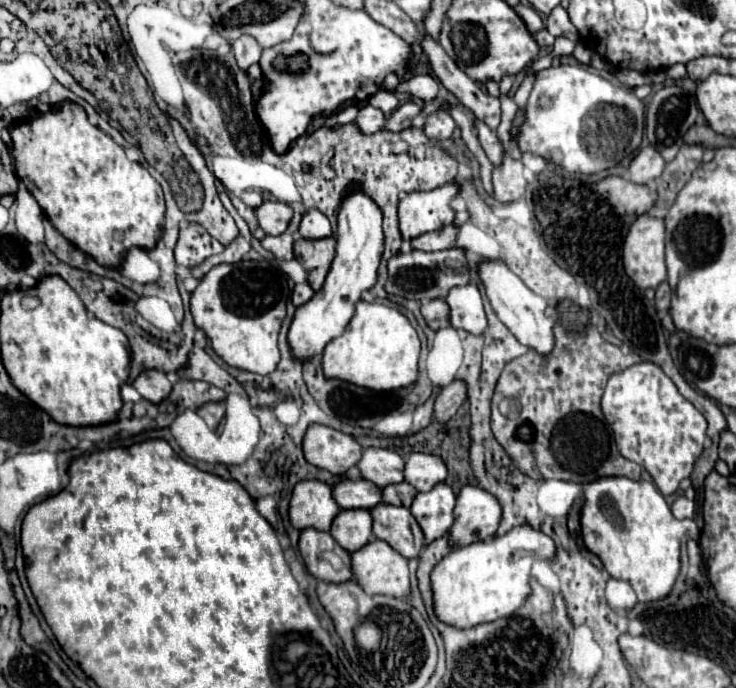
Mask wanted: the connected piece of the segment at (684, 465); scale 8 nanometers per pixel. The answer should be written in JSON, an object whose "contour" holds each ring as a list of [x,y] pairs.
{"contour":[[[642,361],[642,363],[636,363],[616,375],[612,375],[606,385],[604,397],[602,397],[602,411],[614,431],[618,451],[626,459],[642,465],[652,475],[656,487],[662,491],[662,495],[672,495],[678,489],[680,481],[692,475],[694,465],[704,449],[708,423],[706,423],[704,415],[688,399],[684,399],[678,393],[676,385],[664,375],[664,371],[658,365]]]}

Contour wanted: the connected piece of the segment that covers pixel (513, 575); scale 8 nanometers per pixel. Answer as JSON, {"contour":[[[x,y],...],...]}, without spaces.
{"contour":[[[518,525],[502,537],[456,547],[432,571],[434,609],[440,621],[468,629],[486,621],[508,617],[532,595],[530,567],[534,561],[556,559],[556,543],[532,525]]]}

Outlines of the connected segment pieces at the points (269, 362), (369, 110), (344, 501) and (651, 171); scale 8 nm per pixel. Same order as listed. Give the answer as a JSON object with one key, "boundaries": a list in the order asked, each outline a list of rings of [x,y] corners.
{"boundaries":[[[[240,261],[234,265],[216,265],[208,275],[202,277],[200,285],[194,289],[190,299],[190,311],[194,315],[194,323],[208,335],[208,341],[212,343],[214,351],[228,365],[258,375],[268,375],[276,369],[280,361],[278,333],[282,321],[286,319],[286,305],[290,293],[292,289],[288,287],[288,277],[268,261]]],[[[366,105],[358,113],[356,123],[358,123],[358,127],[360,127],[362,133],[366,133],[366,135],[368,133],[376,133],[376,131],[380,131],[384,127],[384,113],[380,109],[372,107],[372,105]]],[[[344,477],[342,483],[334,485],[332,493],[342,509],[372,509],[382,503],[382,491],[366,479],[350,481]]],[[[644,147],[630,163],[630,181],[648,183],[650,179],[660,177],[664,167],[666,167],[664,157],[654,147]]]]}

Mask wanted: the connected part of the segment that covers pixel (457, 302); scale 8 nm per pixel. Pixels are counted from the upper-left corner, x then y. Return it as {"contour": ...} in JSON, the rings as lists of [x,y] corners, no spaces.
{"contour":[[[468,283],[464,287],[454,287],[448,293],[446,303],[450,305],[450,323],[456,329],[464,329],[474,335],[486,331],[488,319],[484,313],[482,295],[474,283]]]}

